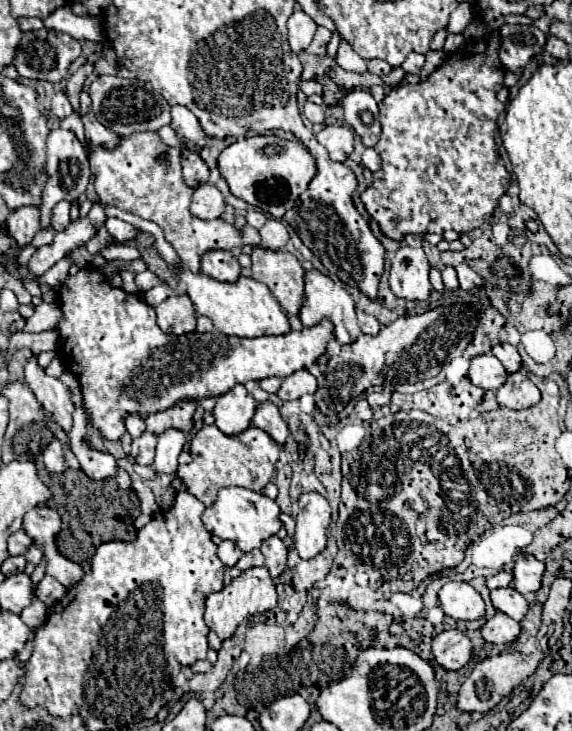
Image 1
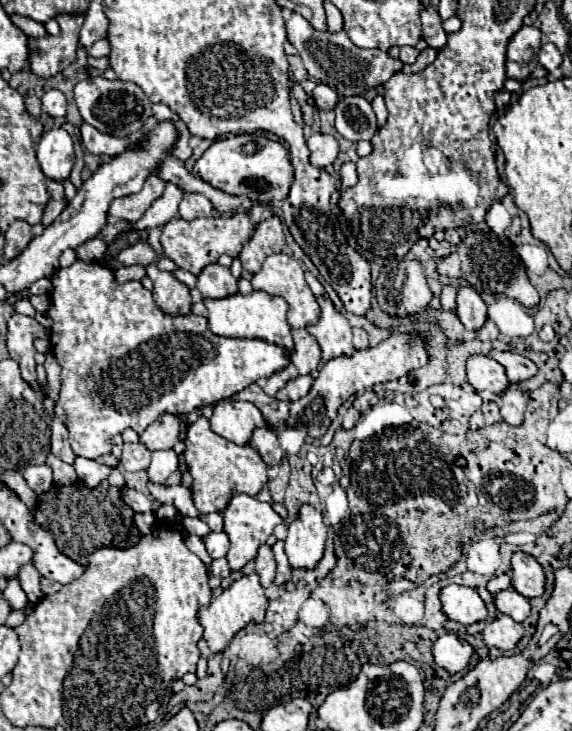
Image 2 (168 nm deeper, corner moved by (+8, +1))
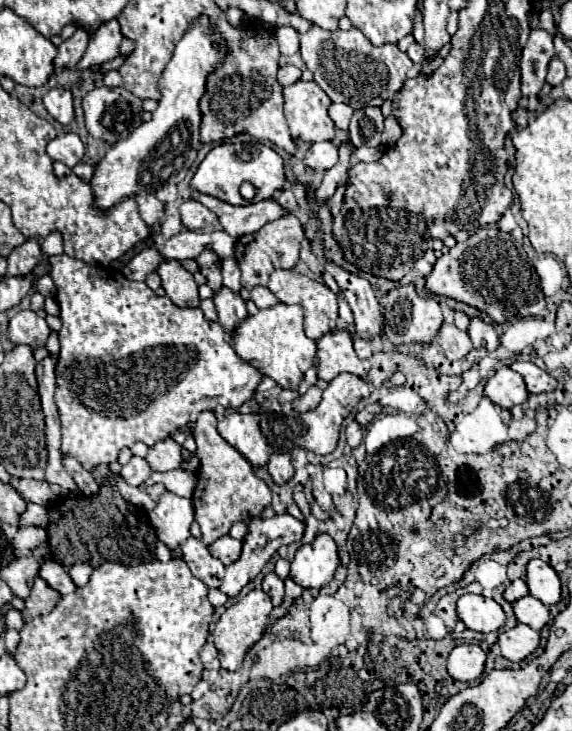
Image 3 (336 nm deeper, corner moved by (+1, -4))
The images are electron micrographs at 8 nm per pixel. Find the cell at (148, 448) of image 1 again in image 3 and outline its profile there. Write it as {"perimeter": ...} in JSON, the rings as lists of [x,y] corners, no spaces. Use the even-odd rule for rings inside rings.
{"perimeter":[[[133,456],[129,460],[129,464],[125,464],[121,468],[121,478],[129,484],[129,486],[141,486],[149,476],[151,476],[151,468],[149,464],[145,462],[145,458],[139,458],[139,456]]]}

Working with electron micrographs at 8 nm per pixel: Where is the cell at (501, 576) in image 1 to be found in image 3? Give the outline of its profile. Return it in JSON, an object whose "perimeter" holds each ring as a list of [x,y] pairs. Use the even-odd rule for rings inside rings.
{"perimeter":[[[513,580],[513,582],[505,588],[505,592],[503,592],[505,600],[509,600],[511,604],[513,604],[513,602],[517,602],[519,598],[527,596],[527,594],[529,594],[529,588],[527,588],[525,580]]]}

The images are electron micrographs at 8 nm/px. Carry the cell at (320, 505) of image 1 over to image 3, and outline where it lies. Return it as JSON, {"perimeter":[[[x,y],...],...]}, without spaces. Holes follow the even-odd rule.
{"perimeter":[[[319,534],[313,544],[305,544],[297,550],[289,578],[301,588],[323,588],[331,582],[337,566],[337,544],[329,534]]]}

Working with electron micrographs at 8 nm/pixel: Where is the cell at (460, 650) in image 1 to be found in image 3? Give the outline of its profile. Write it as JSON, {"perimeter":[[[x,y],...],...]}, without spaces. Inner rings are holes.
{"perimeter":[[[477,644],[455,646],[447,658],[447,670],[455,680],[471,682],[483,674],[485,652]]]}

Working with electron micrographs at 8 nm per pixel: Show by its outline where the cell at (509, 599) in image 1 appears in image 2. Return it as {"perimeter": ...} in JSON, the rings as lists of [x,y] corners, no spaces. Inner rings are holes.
{"perimeter":[[[504,589],[494,595],[494,605],[500,613],[512,617],[514,621],[524,621],[530,615],[530,603],[524,595],[514,589]]]}

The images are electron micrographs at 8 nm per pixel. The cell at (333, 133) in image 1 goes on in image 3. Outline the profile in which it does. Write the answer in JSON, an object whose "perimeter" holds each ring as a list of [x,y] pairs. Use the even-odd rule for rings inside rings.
{"perimeter":[[[315,142],[311,148],[305,152],[305,166],[309,166],[315,172],[325,172],[337,164],[337,146],[333,142]]]}

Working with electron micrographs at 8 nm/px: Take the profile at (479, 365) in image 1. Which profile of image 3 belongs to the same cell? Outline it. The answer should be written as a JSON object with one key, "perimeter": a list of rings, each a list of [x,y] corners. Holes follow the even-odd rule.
{"perimeter":[[[501,366],[501,368],[497,368],[495,376],[487,380],[485,396],[493,404],[511,410],[513,406],[527,402],[529,392],[525,388],[523,378],[517,372],[513,372],[509,366]]]}

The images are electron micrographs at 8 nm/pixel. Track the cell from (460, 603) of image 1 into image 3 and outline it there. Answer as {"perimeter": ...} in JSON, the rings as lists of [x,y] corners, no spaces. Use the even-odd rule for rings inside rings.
{"perimeter":[[[465,594],[457,602],[459,620],[475,632],[495,632],[505,624],[503,608],[493,600],[477,594]]]}

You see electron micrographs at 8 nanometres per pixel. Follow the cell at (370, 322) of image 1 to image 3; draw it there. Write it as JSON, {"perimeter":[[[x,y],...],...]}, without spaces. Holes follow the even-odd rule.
{"perimeter":[[[353,336],[353,344],[355,344],[355,352],[357,352],[357,356],[361,360],[365,360],[365,358],[369,358],[373,354],[373,348],[371,348],[371,344],[367,340],[361,340],[359,336]]]}

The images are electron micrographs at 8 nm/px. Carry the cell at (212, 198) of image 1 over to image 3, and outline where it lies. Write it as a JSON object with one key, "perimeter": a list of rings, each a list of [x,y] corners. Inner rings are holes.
{"perimeter":[[[185,200],[179,206],[181,212],[181,222],[185,228],[189,230],[203,230],[207,226],[213,224],[213,220],[217,218],[209,208],[205,208],[201,202],[197,200]]]}

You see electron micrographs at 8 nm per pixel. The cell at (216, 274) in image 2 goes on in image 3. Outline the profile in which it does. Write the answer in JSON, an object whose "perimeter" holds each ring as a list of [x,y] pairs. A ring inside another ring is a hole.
{"perimeter":[[[221,288],[215,292],[213,302],[217,306],[217,322],[223,326],[223,330],[227,330],[229,334],[233,334],[233,330],[237,330],[237,322],[243,322],[247,318],[247,308],[245,302],[241,300],[239,294],[231,292],[229,288]]]}

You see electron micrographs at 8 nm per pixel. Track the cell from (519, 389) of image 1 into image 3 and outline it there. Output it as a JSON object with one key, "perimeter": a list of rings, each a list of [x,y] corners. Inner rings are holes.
{"perimeter":[[[525,414],[521,418],[513,418],[509,422],[509,438],[515,442],[525,440],[531,432],[535,432],[535,422],[531,418],[527,418]]]}

